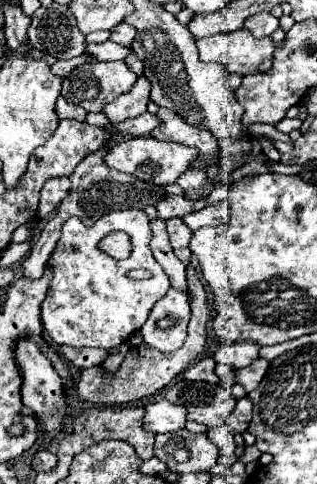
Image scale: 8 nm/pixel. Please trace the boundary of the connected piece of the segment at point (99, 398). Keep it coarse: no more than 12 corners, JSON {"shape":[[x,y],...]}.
{"shape":[[187,267],[193,319],[171,353],[141,343],[113,375],[79,377],[79,399],[121,405],[163,389],[203,353],[205,289]]}

